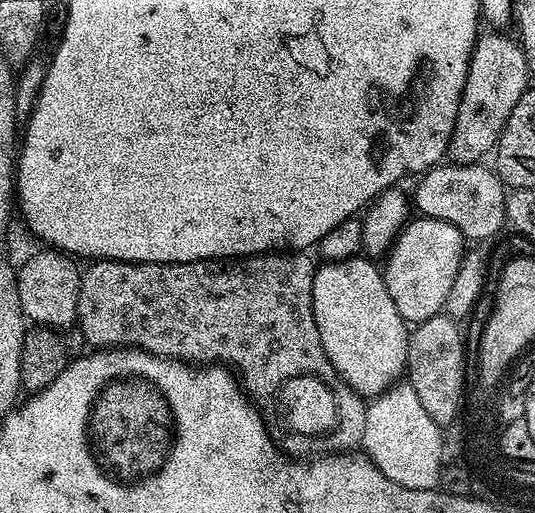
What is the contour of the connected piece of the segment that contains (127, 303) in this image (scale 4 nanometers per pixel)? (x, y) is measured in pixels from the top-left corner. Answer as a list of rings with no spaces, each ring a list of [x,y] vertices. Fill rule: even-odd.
[[[273,251],[273,252],[271,252],[271,253],[261,253],[261,254],[259,254],[259,255],[257,255],[257,256],[254,256],[254,257],[238,257],[238,258],[235,258],[235,259],[217,259],[217,260],[215,260],[215,261],[191,261],[191,262],[190,262],[190,263],[134,263],[134,262],[133,262],[133,261],[105,261],[105,260],[103,260],[103,259],[96,259],[96,260],[93,260],[93,261],[92,261],[92,262],[91,262],[91,264],[89,264],[89,265],[92,265],[92,266],[90,266],[90,267],[89,267],[89,269],[87,269],[87,268],[85,268],[85,269],[84,269],[84,270],[83,270],[83,272],[81,272],[81,274],[80,274],[80,290],[79,290],[79,291],[78,291],[78,311],[77,311],[77,312],[76,312],[76,316],[77,316],[77,318],[78,318],[78,326],[79,326],[79,325],[80,325],[80,329],[81,329],[81,331],[82,331],[82,332],[84,332],[84,337],[85,337],[85,339],[86,339],[86,340],[88,340],[88,341],[89,341],[89,343],[90,343],[90,344],[92,344],[92,347],[95,347],[95,348],[96,348],[96,349],[97,349],[97,350],[100,350],[100,351],[103,351],[103,350],[106,350],[106,349],[115,349],[115,348],[117,348],[117,347],[128,347],[128,346],[131,346],[131,345],[133,345],[133,346],[136,346],[136,347],[139,347],[139,348],[142,348],[142,349],[145,349],[145,350],[146,350],[146,352],[147,352],[147,353],[152,353],[152,354],[154,354],[154,355],[155,355],[155,356],[156,356],[156,357],[169,357],[169,359],[170,359],[170,360],[172,360],[172,361],[186,361],[186,362],[189,362],[189,363],[195,363],[195,364],[196,364],[196,365],[197,365],[197,366],[200,366],[200,367],[203,367],[203,366],[205,366],[205,365],[207,365],[207,364],[209,364],[209,363],[219,363],[219,364],[221,364],[221,365],[223,365],[223,366],[225,366],[225,367],[227,367],[227,368],[229,368],[229,369],[231,369],[231,370],[233,370],[233,371],[235,371],[235,372],[236,372],[236,373],[237,373],[237,374],[238,374],[238,380],[239,380],[239,382],[240,382],[240,384],[241,384],[241,386],[242,386],[242,388],[243,388],[243,390],[244,390],[244,392],[245,392],[245,393],[247,393],[247,394],[248,394],[248,396],[249,396],[249,398],[251,398],[251,400],[252,400],[252,401],[253,401],[253,402],[254,402],[254,404],[255,404],[255,406],[256,406],[256,408],[257,408],[257,409],[259,409],[259,410],[260,410],[260,412],[261,412],[261,414],[263,414],[263,416],[264,416],[264,417],[265,417],[265,418],[267,418],[267,420],[268,420],[268,421],[269,421],[269,422],[271,422],[271,424],[269,424],[269,425],[268,425],[268,433],[269,433],[269,435],[270,435],[270,436],[272,436],[272,440],[273,440],[273,441],[275,441],[275,442],[276,442],[276,444],[277,444],[277,445],[279,445],[279,446],[280,446],[280,448],[281,448],[281,449],[283,449],[283,450],[284,450],[284,452],[286,452],[286,453],[291,453],[291,454],[292,454],[292,456],[294,456],[294,457],[299,457],[299,458],[303,458],[303,457],[304,457],[304,456],[305,456],[305,455],[335,455],[335,454],[338,454],[338,453],[346,453],[346,452],[349,452],[349,451],[352,451],[352,450],[355,450],[355,449],[356,449],[356,448],[357,448],[357,446],[359,446],[359,445],[360,445],[360,444],[361,444],[361,442],[363,442],[363,440],[364,440],[364,432],[365,432],[365,431],[366,431],[366,401],[365,401],[365,398],[363,398],[363,397],[361,397],[361,396],[360,396],[360,394],[358,394],[358,393],[355,393],[355,392],[354,392],[354,391],[353,391],[353,390],[352,390],[352,389],[351,389],[351,387],[350,387],[350,386],[348,386],[348,384],[346,384],[346,383],[345,383],[345,382],[344,382],[344,381],[343,381],[343,380],[342,380],[342,378],[340,378],[340,376],[339,376],[339,375],[337,375],[337,373],[336,373],[336,369],[335,369],[335,367],[333,367],[333,366],[332,366],[332,364],[331,364],[331,363],[330,363],[330,359],[326,359],[326,351],[322,351],[322,338],[321,338],[321,337],[320,337],[320,336],[318,336],[318,323],[314,323],[314,275],[315,275],[315,274],[316,274],[316,270],[317,270],[317,266],[316,266],[316,265],[315,265],[315,264],[313,264],[313,265],[312,265],[312,261],[311,261],[311,259],[310,259],[310,258],[308,258],[308,256],[309,256],[309,254],[308,254],[308,253],[307,253],[307,252],[304,252],[304,251]],[[299,377],[320,377],[320,389],[319,389],[319,387],[318,387],[318,386],[316,386],[316,385],[288,385],[288,386],[286,386],[286,387],[285,387],[285,389],[284,389],[284,384],[286,384],[286,383],[287,383],[287,381],[296,381],[296,380],[298,380],[298,379],[299,379]],[[283,389],[284,389],[284,393],[285,393],[285,395],[286,395],[286,396],[288,396],[288,397],[280,397],[280,392],[282,392],[282,391],[283,391]]]

